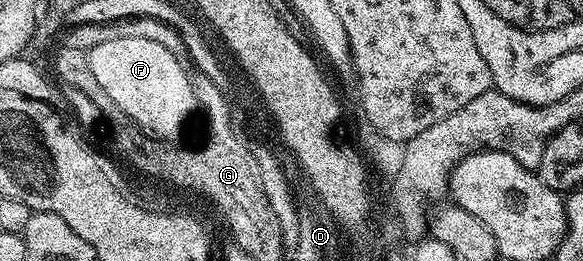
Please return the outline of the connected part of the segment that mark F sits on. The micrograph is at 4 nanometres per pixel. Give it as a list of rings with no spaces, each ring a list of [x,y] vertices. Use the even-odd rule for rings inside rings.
[[[123,33],[116,40],[102,41],[88,50],[90,73],[98,85],[110,93],[110,101],[117,112],[129,115],[131,122],[141,131],[159,140],[175,140],[176,134],[198,111],[189,72],[184,71],[174,53],[165,46],[145,38],[131,38]]]

